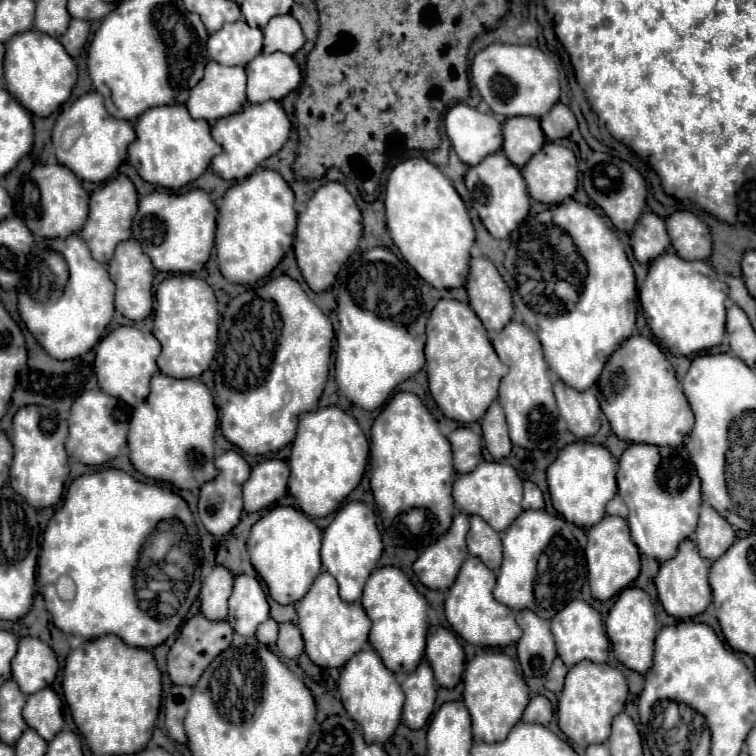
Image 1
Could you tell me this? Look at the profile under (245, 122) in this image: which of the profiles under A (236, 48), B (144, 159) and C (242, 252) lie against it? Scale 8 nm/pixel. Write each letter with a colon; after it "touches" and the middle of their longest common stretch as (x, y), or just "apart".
A: apart
B: touches (216, 143)
C: touches (248, 175)

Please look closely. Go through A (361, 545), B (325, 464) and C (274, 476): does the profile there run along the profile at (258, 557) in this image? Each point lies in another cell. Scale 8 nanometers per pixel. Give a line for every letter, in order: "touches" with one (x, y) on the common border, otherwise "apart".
A: touches (319, 550)
B: touches (304, 512)
C: touches (268, 508)

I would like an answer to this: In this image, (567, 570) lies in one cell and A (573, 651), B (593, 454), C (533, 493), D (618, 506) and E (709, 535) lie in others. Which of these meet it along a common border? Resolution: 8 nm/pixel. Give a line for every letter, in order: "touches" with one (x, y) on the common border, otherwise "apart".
A: touches (563, 607)
B: touches (565, 519)
C: touches (533, 509)
D: apart
E: apart

